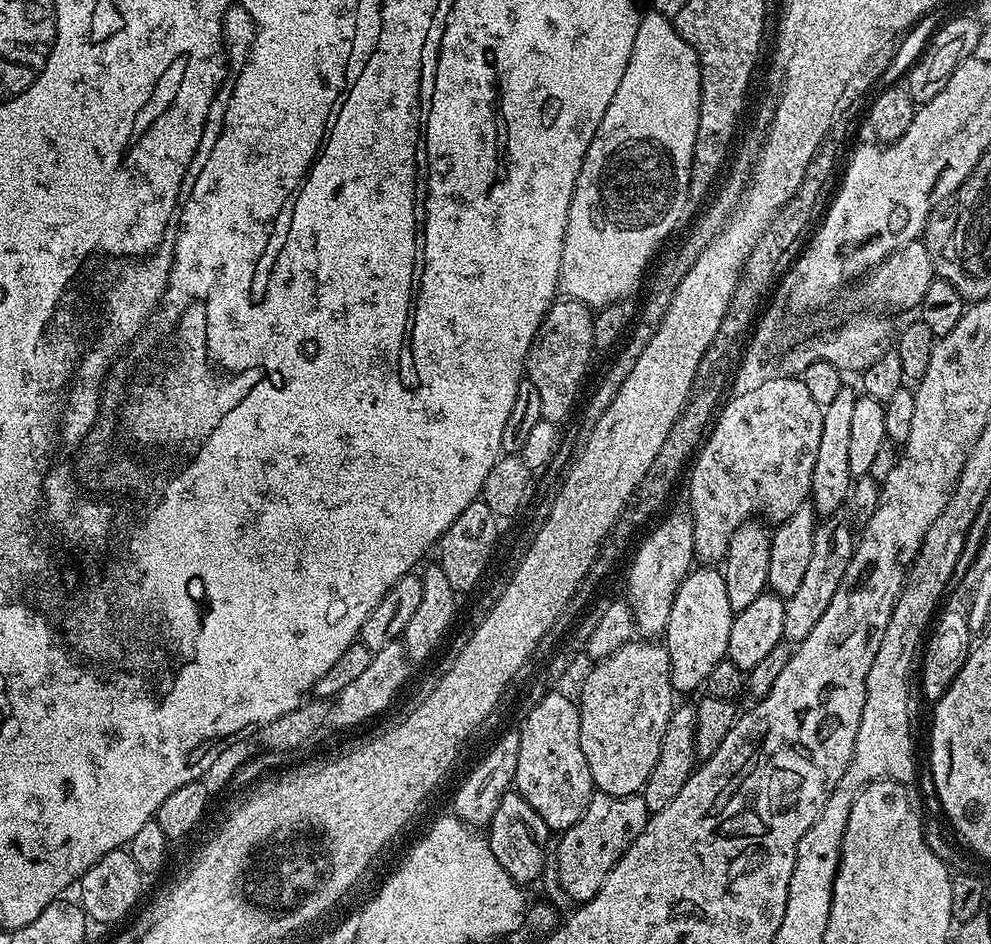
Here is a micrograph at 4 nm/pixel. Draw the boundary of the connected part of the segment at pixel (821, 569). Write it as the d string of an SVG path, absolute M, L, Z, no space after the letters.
M837 514L821 519L814 534L814 551L810 553L810 562L806 565L806 575L798 585L795 594L790 594L784 600L786 618L782 621L784 640L789 645L801 644L814 630L814 625L826 614L826 606L830 606L834 598L834 590L842 586L842 574L846 574L846 566L850 562L852 553L856 551L857 537L852 536L853 521L847 520L844 514Z

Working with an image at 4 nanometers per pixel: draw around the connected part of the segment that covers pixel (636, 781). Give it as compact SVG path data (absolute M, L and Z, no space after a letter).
M633 638L605 660L591 665L592 673L580 688L580 745L586 754L586 766L590 766L590 778L599 791L611 796L635 796L643 793L644 784L658 762L658 750L662 750L662 738L670 722L674 707L674 689L670 678L670 658L663 643L648 638Z

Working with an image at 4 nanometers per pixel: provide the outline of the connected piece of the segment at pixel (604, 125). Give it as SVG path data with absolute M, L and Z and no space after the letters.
M648 10L641 15L640 25L638 26L638 34L634 34L634 50L630 50L630 62L626 66L626 74L622 74L622 82L618 82L618 94L614 94L614 98L610 98L610 106L606 106L606 114L602 114L602 122L598 122L598 130L594 130L594 138L590 142L590 146L586 150L586 158L582 162L582 170L578 170L578 182L574 186L574 194L572 195L572 201L570 202L570 214L568 215L568 221L566 222L566 238L564 239L564 245L562 246L562 266L558 270L558 282L560 283L559 291L563 293L569 300L577 300L583 304L591 306L593 309L599 310L606 304L615 304L623 301L623 296L628 296L636 288L636 283L640 279L645 279L646 273L649 271L650 265L653 263L652 255L660 248L660 243L671 234L676 228L676 223L680 220L680 215L684 212L684 207L690 204L688 198L688 187L690 186L690 162L692 161L692 155L694 154L694 138L698 134L698 118L700 117L700 63L696 57L696 51L692 49L685 40L676 33L675 23L669 17L658 14L654 10Z

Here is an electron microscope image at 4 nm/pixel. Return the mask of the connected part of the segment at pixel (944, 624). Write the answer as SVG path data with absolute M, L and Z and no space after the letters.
M958 584L955 591L951 593L952 601L950 596L947 603L939 609L922 645L922 659L918 664L918 688L919 691L920 688L924 691L924 696L929 702L938 701L942 698L942 694L946 694L946 690L962 670L969 652L974 647L972 628L968 625L973 590L968 584Z

